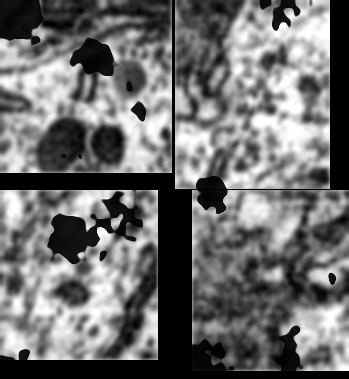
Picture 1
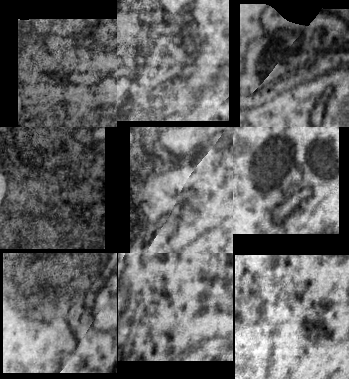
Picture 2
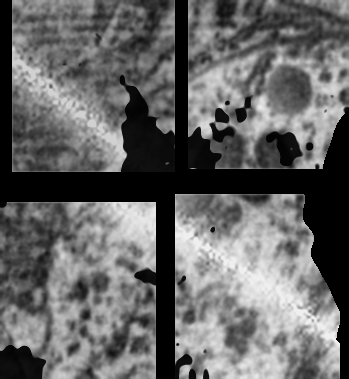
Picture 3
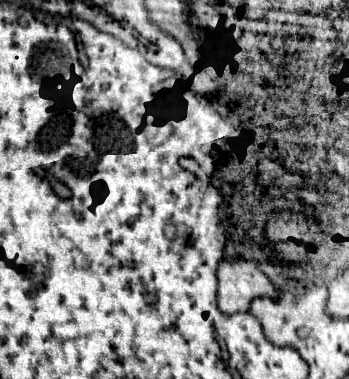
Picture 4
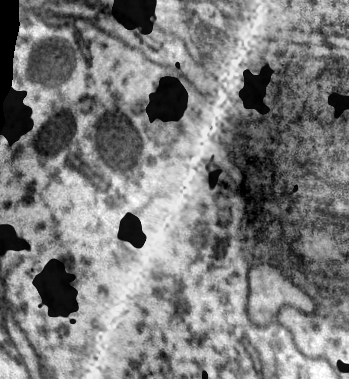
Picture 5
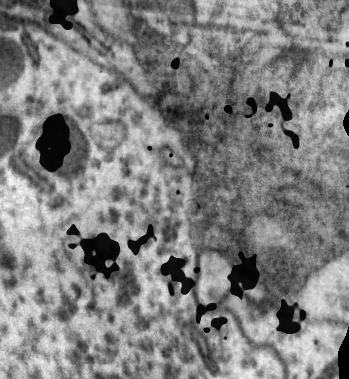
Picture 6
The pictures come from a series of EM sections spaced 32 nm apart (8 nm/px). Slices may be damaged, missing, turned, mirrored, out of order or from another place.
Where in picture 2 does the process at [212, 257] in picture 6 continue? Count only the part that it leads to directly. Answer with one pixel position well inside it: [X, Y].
[109, 313]

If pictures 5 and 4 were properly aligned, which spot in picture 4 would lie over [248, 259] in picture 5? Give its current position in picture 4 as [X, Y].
[218, 250]

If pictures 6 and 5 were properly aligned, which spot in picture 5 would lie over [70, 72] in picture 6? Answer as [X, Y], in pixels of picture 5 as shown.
[123, 69]

